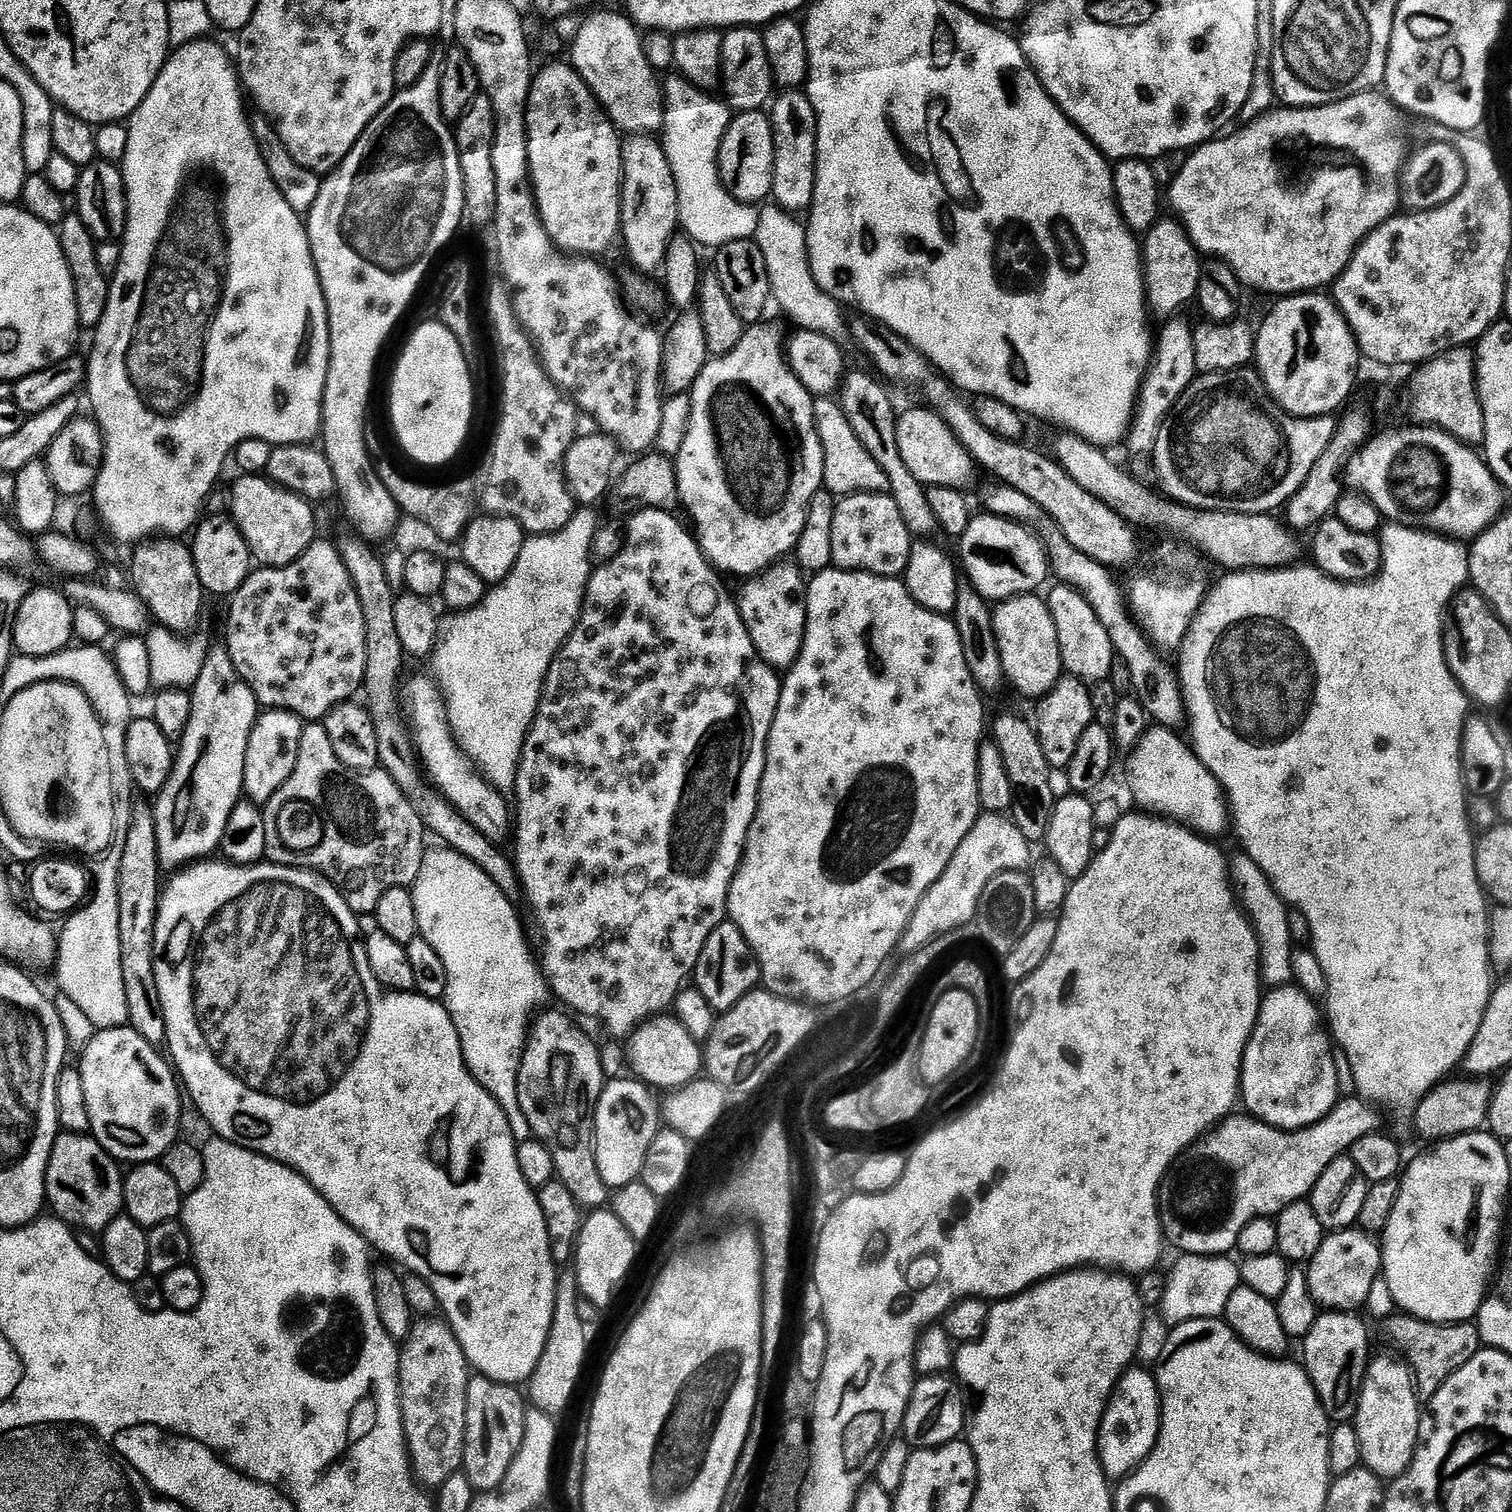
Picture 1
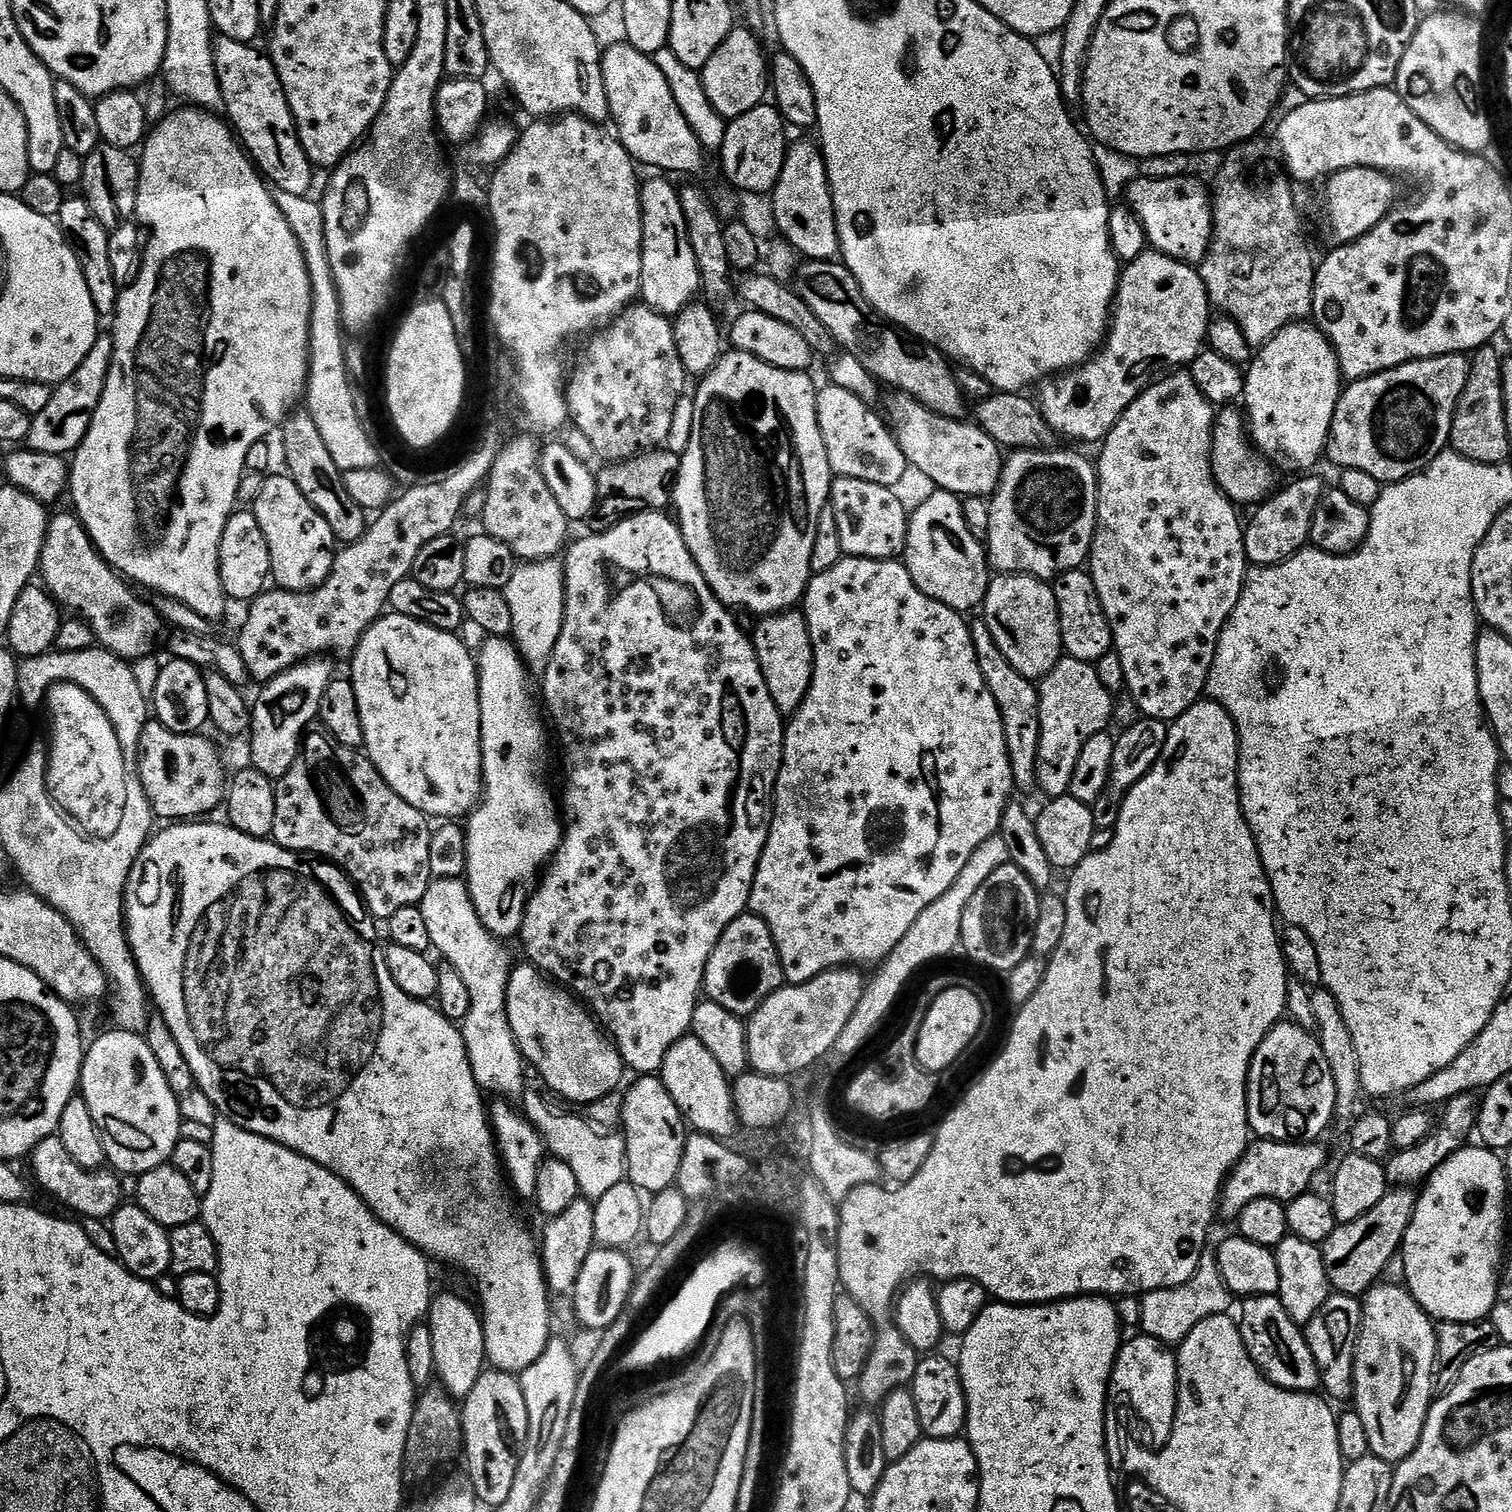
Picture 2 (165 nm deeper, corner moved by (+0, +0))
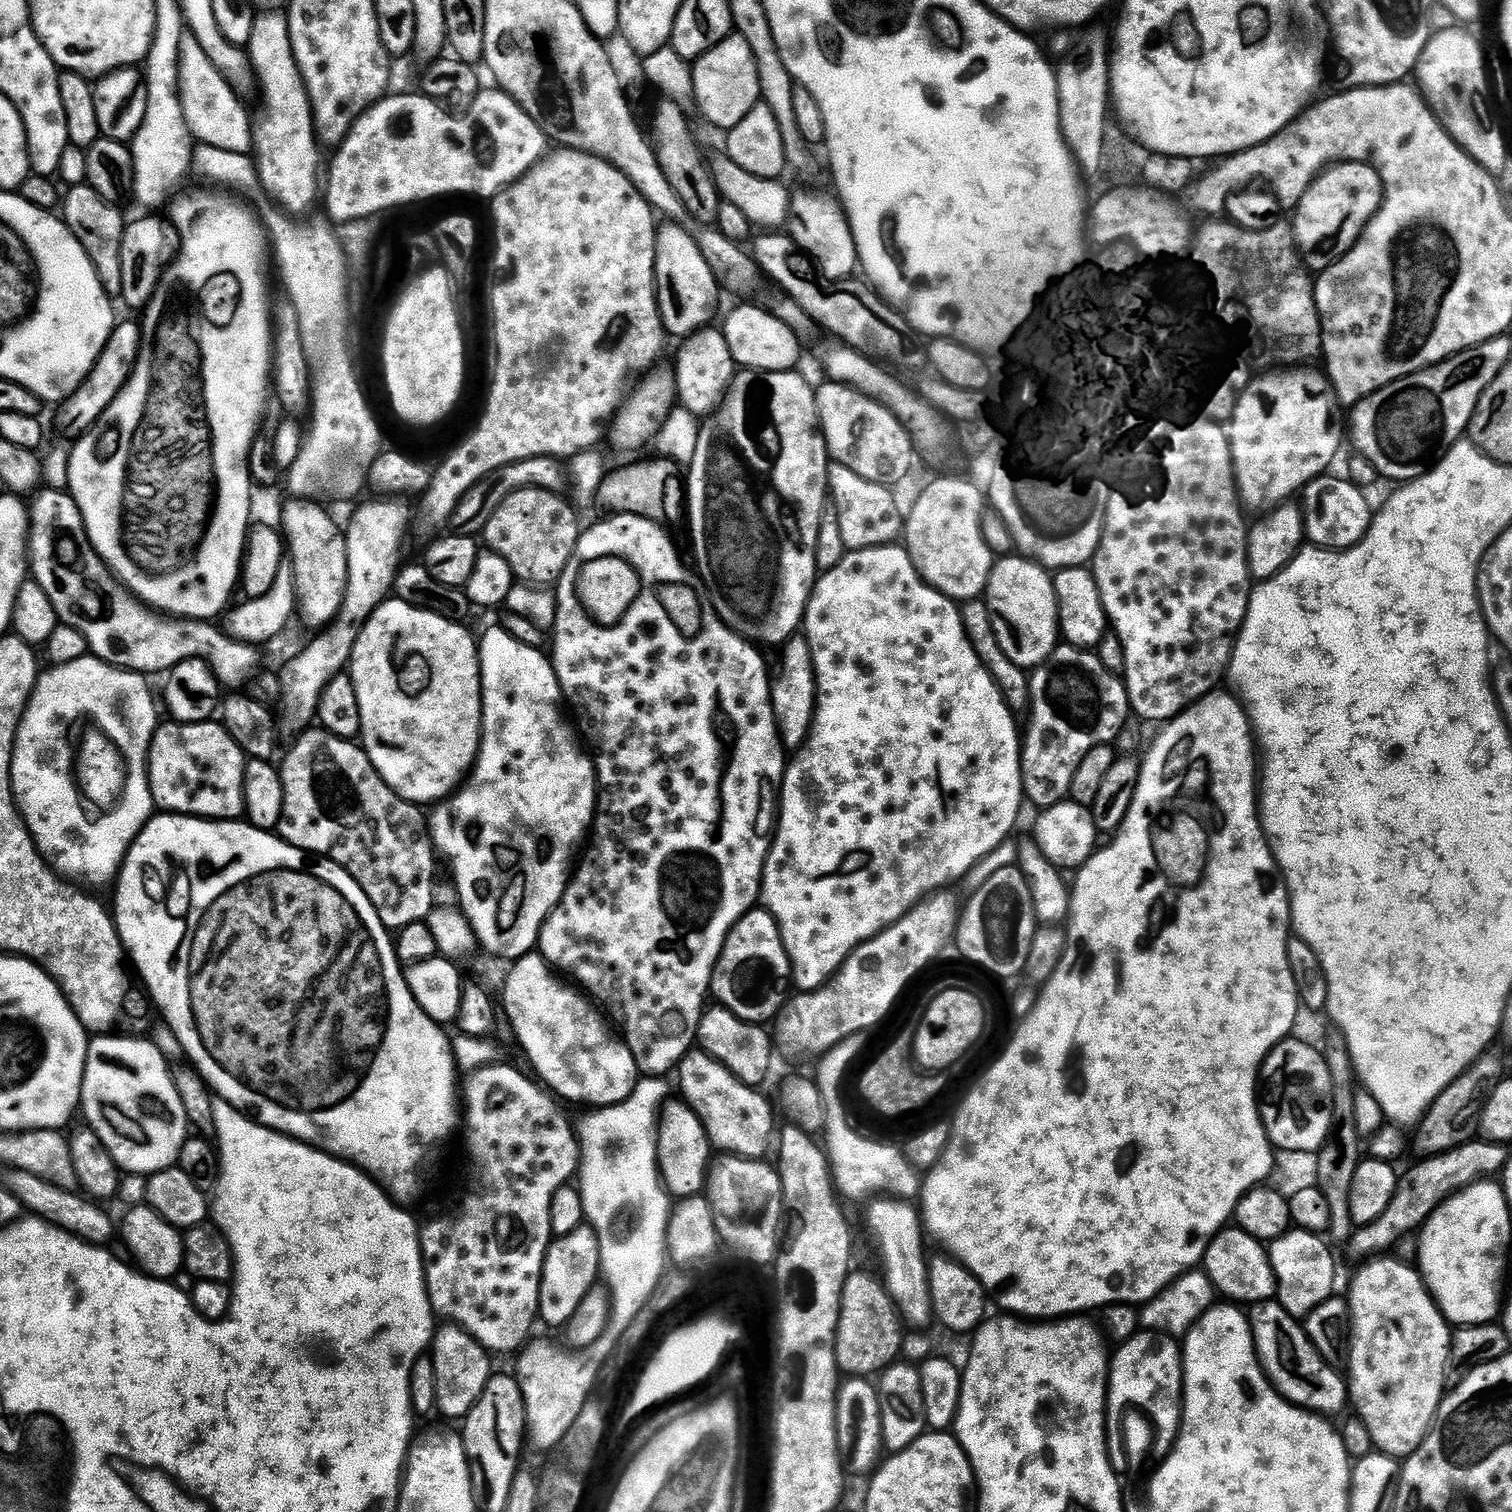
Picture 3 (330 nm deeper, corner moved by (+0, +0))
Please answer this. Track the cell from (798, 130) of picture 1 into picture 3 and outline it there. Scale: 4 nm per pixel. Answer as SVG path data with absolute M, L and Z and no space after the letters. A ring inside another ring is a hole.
M796 192L792 198L790 235L805 256L823 276L831 280L846 280L857 271L860 259L848 217L839 203L824 200L808 192ZM796 220L796 221L795 221ZM792 228L792 229L791 229Z

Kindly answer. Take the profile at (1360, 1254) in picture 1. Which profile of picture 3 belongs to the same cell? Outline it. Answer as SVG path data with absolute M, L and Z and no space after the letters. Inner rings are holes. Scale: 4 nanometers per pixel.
M1473 1138L1454 1150L1421 1159L1419 1161L1421 1164L1414 1165L1405 1176L1403 1173L1399 1177L1394 1198L1390 1206L1386 1206L1383 1214L1374 1222L1355 1229L1350 1241L1353 1254L1366 1258L1381 1250L1388 1250L1399 1236L1419 1229L1432 1215L1433 1210L1442 1202L1449 1200L1456 1192L1461 1192L1462 1189L1481 1180L1495 1177L1495 1172L1496 1175L1503 1173L1504 1167L1510 1163L1508 1150L1505 1145L1498 1144L1494 1140Z

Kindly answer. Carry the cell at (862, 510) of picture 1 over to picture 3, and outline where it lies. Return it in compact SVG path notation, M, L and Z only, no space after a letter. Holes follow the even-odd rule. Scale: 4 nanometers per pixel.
M832 462L828 465L828 495L838 510L838 527L842 529L842 542L854 552L877 548L899 541L902 519L894 506L893 489L886 484L870 482L862 474L854 474L850 466Z

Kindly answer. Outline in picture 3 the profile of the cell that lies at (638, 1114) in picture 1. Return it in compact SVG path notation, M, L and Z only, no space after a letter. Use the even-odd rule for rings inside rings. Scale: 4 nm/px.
M669 1099L661 1111L656 1159L660 1162L660 1174L664 1186L673 1197L699 1196L705 1191L710 1165L714 1160L714 1149L708 1141L708 1135L698 1114L689 1104L684 1103L683 1099Z

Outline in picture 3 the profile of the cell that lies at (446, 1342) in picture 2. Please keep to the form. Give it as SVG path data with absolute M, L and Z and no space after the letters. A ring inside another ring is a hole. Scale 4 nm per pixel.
M444 1326L432 1338L430 1359L436 1375L436 1408L442 1415L459 1421L482 1398L482 1390L486 1390L494 1375L493 1357L470 1333L455 1326Z

